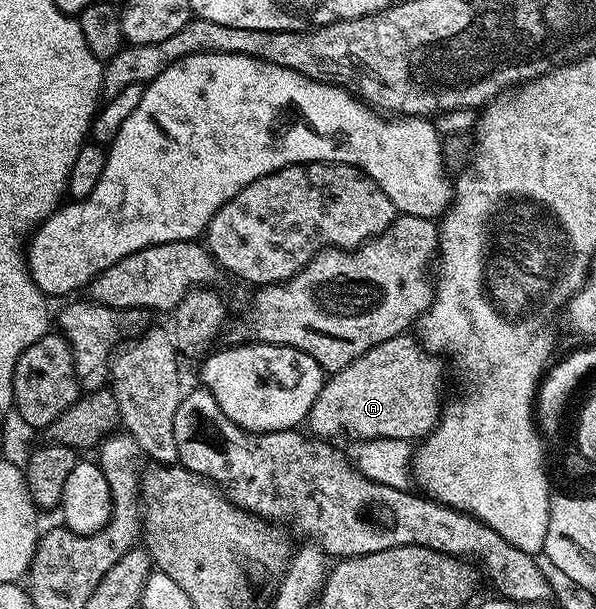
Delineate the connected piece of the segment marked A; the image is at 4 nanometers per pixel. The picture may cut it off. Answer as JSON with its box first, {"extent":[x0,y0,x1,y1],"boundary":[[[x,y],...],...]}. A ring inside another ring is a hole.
{"extent":[308,333,446,441],"boundary":[[[407,333],[405,335],[397,335],[388,341],[384,341],[380,345],[376,345],[372,349],[368,349],[368,353],[364,353],[360,357],[356,357],[356,361],[352,361],[352,365],[348,365],[344,369],[333,372],[323,382],[320,393],[316,397],[316,401],[312,405],[310,414],[308,416],[308,428],[310,427],[309,434],[318,441],[338,441],[341,435],[347,435],[350,439],[355,441],[363,441],[374,438],[400,438],[409,441],[421,441],[434,430],[435,425],[444,410],[444,398],[442,399],[442,390],[446,387],[446,375],[442,372],[441,358],[435,357],[431,352],[427,351],[422,346],[421,342],[413,334]]]}

